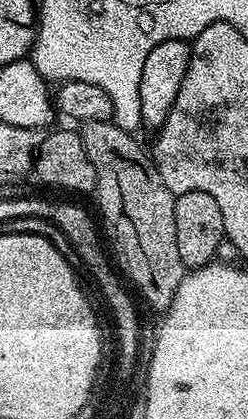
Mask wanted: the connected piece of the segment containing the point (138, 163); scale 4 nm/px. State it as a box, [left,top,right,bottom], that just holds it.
[80,120,184,310]

